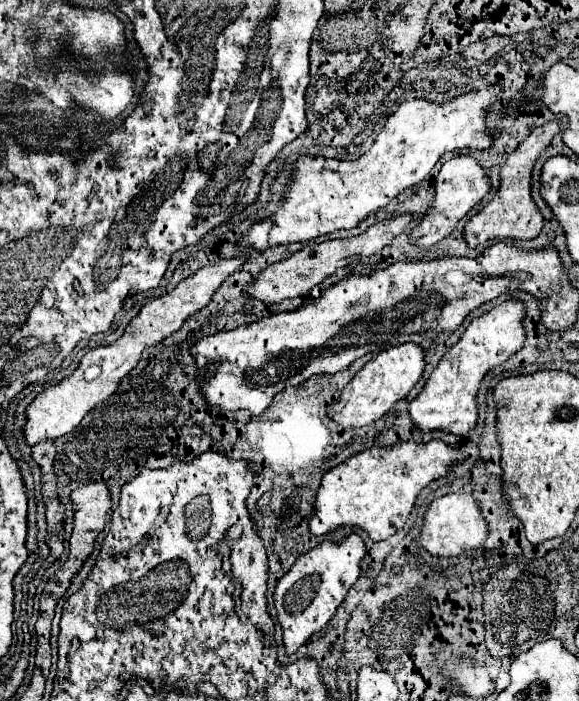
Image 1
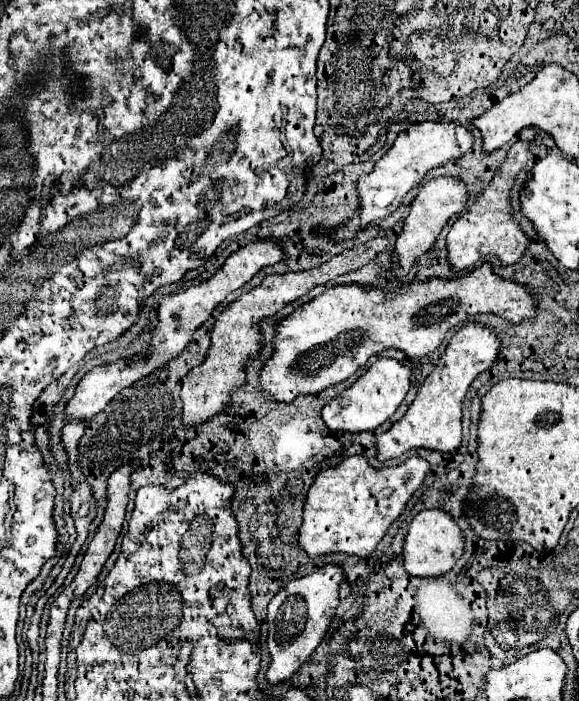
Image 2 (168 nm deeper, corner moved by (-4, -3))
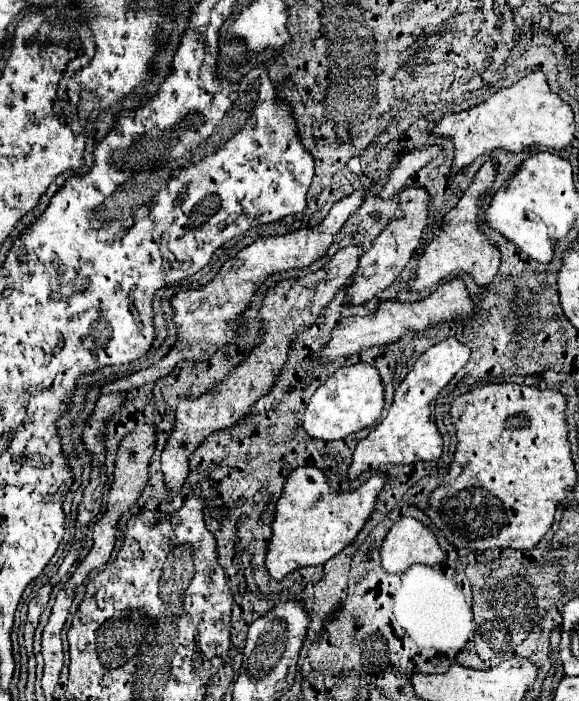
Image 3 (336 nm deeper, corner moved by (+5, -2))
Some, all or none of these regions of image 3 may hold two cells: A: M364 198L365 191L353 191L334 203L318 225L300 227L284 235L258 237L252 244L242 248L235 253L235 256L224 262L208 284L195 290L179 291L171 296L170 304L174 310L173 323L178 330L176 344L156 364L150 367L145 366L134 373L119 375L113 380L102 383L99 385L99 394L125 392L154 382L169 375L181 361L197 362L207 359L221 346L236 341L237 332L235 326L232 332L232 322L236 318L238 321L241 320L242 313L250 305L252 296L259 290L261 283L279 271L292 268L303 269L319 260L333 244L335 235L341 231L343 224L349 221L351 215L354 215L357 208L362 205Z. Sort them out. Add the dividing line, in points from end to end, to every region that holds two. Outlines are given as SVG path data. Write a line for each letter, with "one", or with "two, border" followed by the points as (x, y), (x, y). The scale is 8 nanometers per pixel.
A: one

